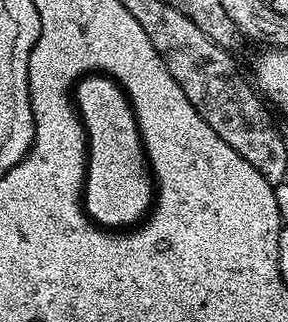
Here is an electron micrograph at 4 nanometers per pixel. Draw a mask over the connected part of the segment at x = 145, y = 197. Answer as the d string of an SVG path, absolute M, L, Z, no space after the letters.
M97 73L79 79L72 98L86 131L86 214L103 229L130 229L141 224L154 205L156 184L130 98L118 80Z

